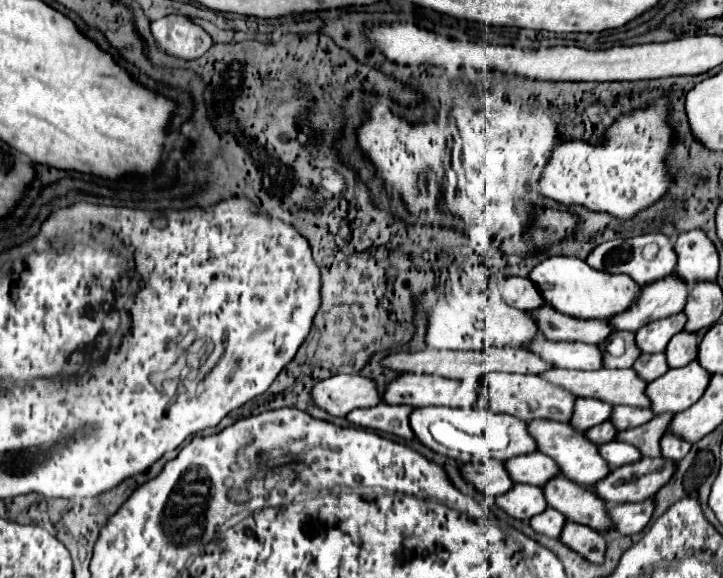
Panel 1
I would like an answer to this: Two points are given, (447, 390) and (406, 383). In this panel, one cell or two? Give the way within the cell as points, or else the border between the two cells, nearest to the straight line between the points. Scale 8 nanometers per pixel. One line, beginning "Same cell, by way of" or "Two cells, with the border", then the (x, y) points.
Same cell, by way of (442, 398)

